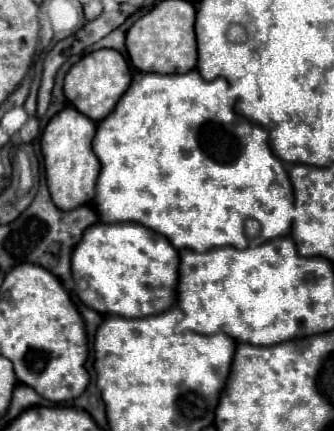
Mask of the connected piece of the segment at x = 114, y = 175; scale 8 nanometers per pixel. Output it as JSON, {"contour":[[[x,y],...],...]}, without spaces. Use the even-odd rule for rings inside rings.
{"contour":[[[191,70],[187,74],[137,73],[133,76],[129,90],[121,96],[119,104],[115,106],[115,110],[105,120],[101,120],[97,124],[97,134],[93,138],[93,150],[95,150],[97,158],[101,160],[101,174],[97,180],[95,208],[97,208],[99,218],[103,222],[137,222],[137,224],[143,224],[143,226],[167,236],[175,248],[191,248],[195,252],[207,252],[217,246],[233,246],[233,248],[259,246],[267,240],[273,240],[277,236],[285,236],[291,232],[293,188],[291,188],[289,174],[287,174],[283,162],[271,152],[265,130],[235,114],[233,102],[229,98],[229,84],[225,78],[215,78],[215,80],[207,82],[201,78],[201,74],[197,70]],[[249,218],[257,220],[261,226],[261,232],[255,238],[249,238],[245,232],[245,222]]]}

